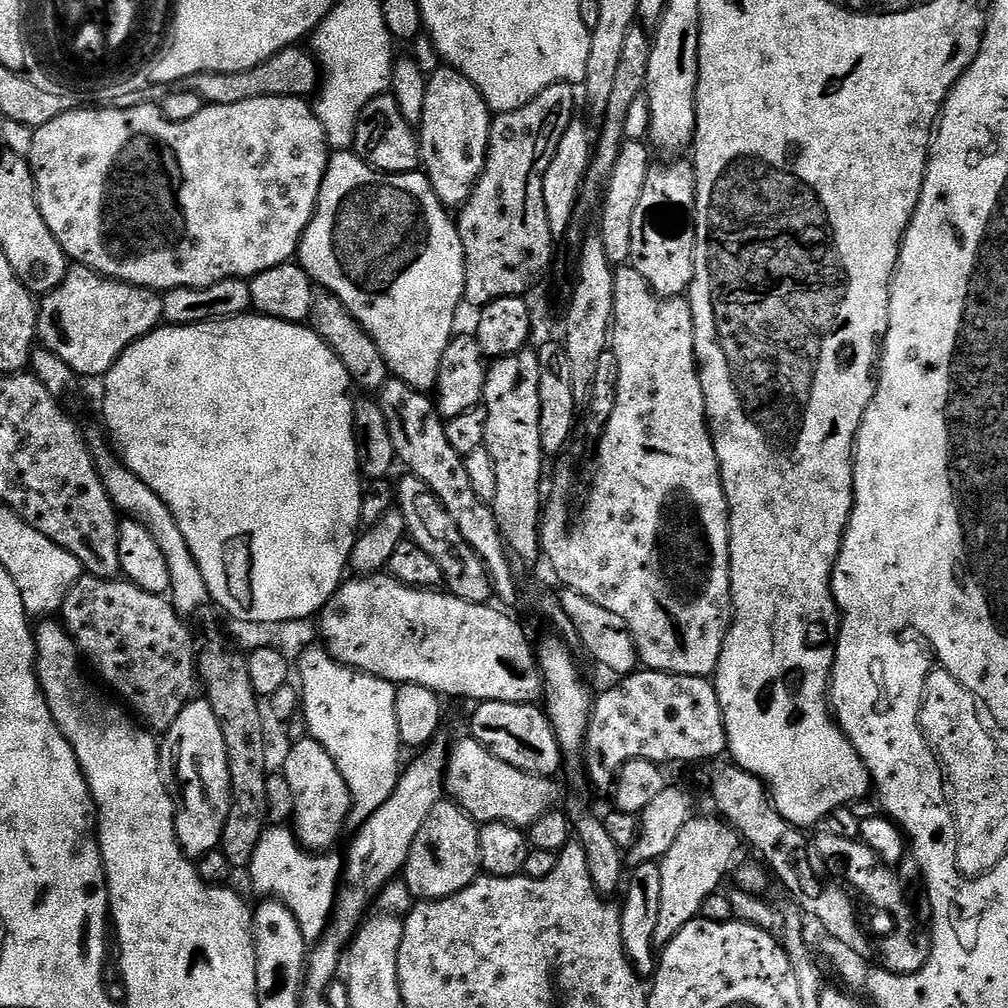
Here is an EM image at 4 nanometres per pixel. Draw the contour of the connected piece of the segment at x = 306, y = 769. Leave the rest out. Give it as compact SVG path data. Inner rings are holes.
M307 736L295 741L290 747L282 774L290 786L294 831L305 849L320 854L333 849L330 847L341 834L354 801L344 776L337 768L336 760L330 757L317 740Z

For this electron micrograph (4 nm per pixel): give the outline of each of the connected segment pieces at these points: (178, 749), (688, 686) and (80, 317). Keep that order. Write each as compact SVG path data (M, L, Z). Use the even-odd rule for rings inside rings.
M207 699L189 700L182 714L174 718L174 726L163 733L160 773L164 776L168 795L176 803L176 837L184 855L195 862L200 857L217 851L232 805L232 779L222 726Z
M637 670L615 682L617 684L613 688L606 689L601 696L599 693L593 699L588 729L584 735L582 763L593 789L611 789L626 762L631 760L654 760L661 766L672 764L675 760L681 760L684 764L696 764L699 760L719 761L727 753L728 735L722 706L718 702L716 685L709 677ZM676 684L681 684L677 692Z
M76 264L69 267L66 278L62 278L60 285L39 301L36 330L39 343L54 354L58 354L58 358L62 358L62 362L66 362L66 366L70 366L70 370L74 370L77 377L103 378L114 366L114 362L118 362L123 352L135 340L140 340L155 330L163 318L161 293L121 280L109 280L107 276L101 276L99 272L88 268L85 264Z

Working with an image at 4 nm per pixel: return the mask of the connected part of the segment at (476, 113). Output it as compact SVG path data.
M441 66L433 76L428 77L426 106L422 106L422 122L418 125L420 158L423 171L432 183L434 194L444 203L445 208L459 209L470 199L473 190L476 189L488 157L488 136L491 134L493 119L488 103L476 89L474 82L470 82L470 78L466 78L458 70Z

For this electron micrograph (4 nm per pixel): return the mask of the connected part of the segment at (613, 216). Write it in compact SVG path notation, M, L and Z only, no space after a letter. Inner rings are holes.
M625 140L620 147L618 162L614 162L614 170L608 175L603 189L604 205L600 208L598 234L602 238L602 246L606 246L606 258L610 258L614 266L624 266L630 261L630 233L634 226L634 213L642 198L642 189L646 186L648 170L654 164L654 160L648 157L648 152L650 153L650 148L645 141Z

